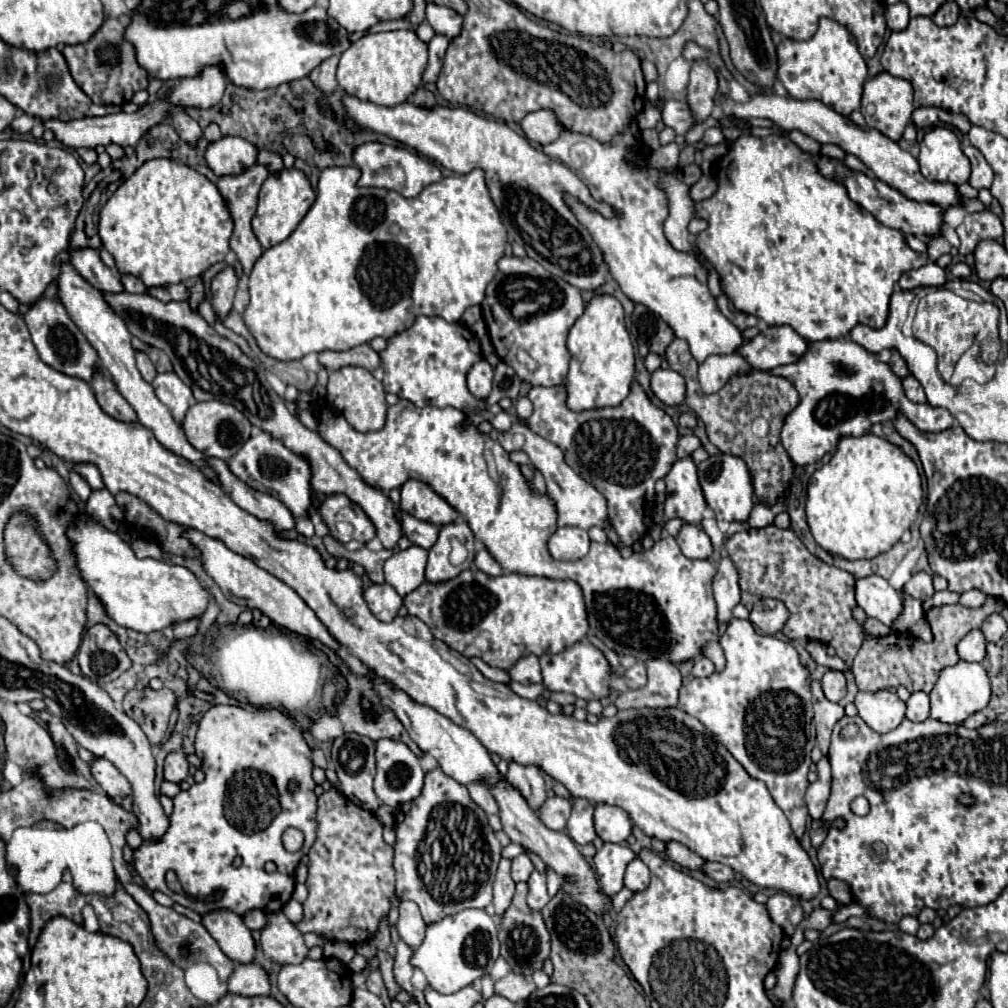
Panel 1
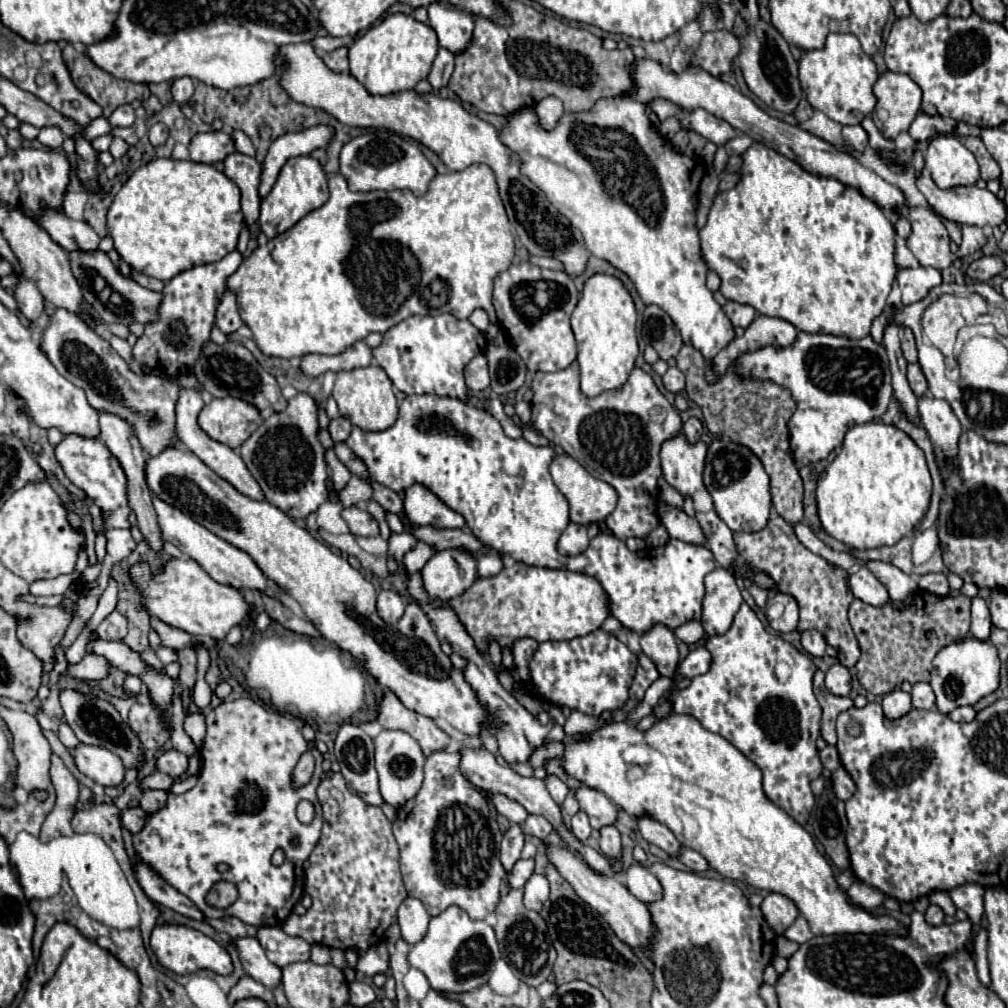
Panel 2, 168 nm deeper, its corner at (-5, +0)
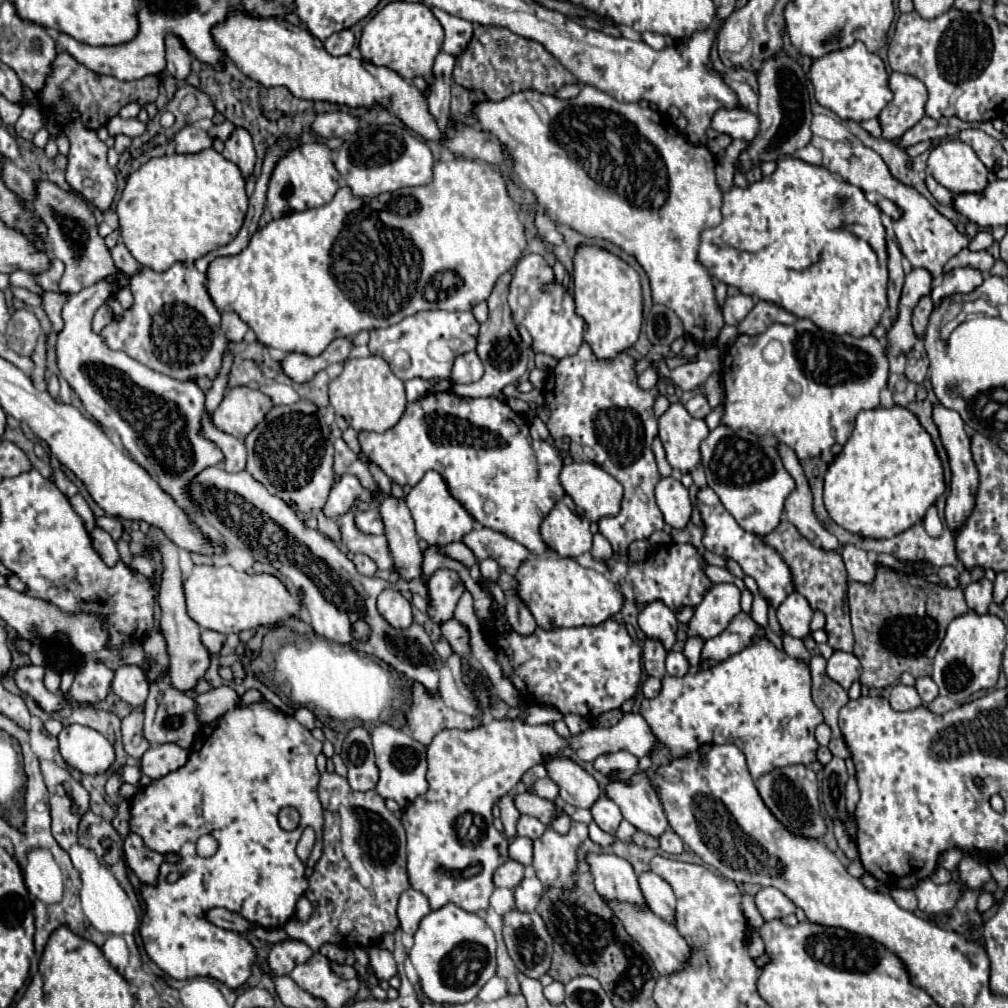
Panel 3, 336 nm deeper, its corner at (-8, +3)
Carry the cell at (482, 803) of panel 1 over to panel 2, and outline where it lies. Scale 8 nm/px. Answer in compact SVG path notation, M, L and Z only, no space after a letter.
M494 794L494 806L496 806L496 810L498 810L500 814L504 814L510 822L522 824L522 822L528 818L528 812L524 814L524 806L518 804L518 802L514 802L514 800L510 800L510 798L504 796L504 794Z

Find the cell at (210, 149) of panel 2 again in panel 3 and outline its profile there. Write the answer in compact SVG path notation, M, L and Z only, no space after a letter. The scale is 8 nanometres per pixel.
M187 125L175 135L177 153L199 153L203 149L213 147L213 137L205 129L197 129Z

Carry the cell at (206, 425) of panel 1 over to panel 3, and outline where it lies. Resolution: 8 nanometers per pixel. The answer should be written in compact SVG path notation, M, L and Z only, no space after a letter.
M233 387L225 393L223 401L213 411L213 425L223 433L245 439L273 407L269 401L271 399L257 389Z

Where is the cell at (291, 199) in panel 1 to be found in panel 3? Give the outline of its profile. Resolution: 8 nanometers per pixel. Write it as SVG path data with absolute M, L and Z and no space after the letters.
M303 143L279 159L271 173L267 191L267 211L273 219L281 219L289 213L299 213L311 207L321 207L329 203L339 189L339 173L331 161L331 151L323 143Z

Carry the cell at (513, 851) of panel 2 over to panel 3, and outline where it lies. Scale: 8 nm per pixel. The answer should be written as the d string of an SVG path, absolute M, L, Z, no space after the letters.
M505 795L499 801L501 807L501 821L503 821L503 833L507 837L507 841L513 841L513 837L517 837L517 817L521 817L521 813L515 809L513 805L513 795Z

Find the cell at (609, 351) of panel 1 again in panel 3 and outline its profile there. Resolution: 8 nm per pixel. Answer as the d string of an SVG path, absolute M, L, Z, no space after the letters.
M579 247L575 257L575 313L585 321L583 341L589 343L597 359L613 361L639 339L643 323L641 281L635 269L599 247Z

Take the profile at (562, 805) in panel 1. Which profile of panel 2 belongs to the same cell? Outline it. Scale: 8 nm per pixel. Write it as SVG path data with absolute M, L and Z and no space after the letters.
M528 816L526 822L524 822L524 834L530 836L530 838L544 840L550 832L552 832L550 822L546 818L542 818L542 816Z

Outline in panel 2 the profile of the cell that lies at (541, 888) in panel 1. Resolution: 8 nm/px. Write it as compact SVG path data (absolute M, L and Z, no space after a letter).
M532 874L528 878L528 882L524 884L524 906L528 910L540 912L548 894L550 894L550 884L548 884L546 876Z

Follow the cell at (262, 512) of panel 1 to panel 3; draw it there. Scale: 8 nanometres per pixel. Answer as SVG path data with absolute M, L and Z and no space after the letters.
M207 411L203 413L201 417L201 437L213 441L221 451L223 451L223 457L225 461L221 463L221 467L225 471L231 471L231 473L237 473L237 471L245 471L245 445L241 439L235 439L223 431L217 431L213 427L213 423L209 421L209 415Z

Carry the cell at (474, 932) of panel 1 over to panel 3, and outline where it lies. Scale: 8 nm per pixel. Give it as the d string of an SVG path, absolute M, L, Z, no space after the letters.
M449 903L431 911L415 933L409 959L421 977L423 993L435 1003L467 1003L477 997L481 987L495 975L495 935L475 913Z

